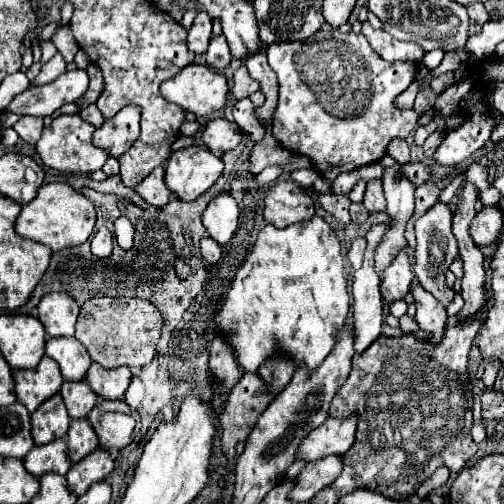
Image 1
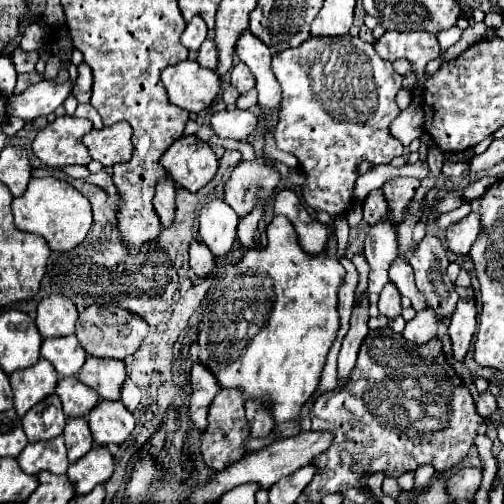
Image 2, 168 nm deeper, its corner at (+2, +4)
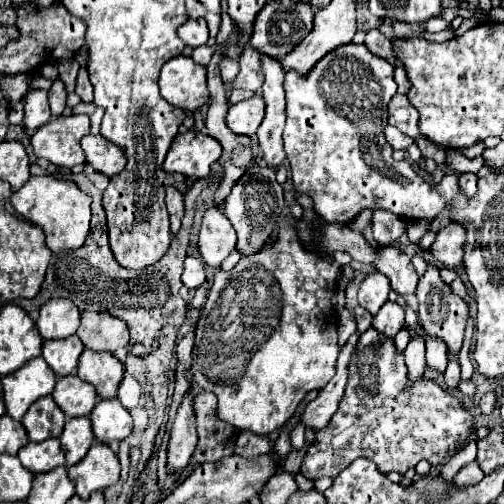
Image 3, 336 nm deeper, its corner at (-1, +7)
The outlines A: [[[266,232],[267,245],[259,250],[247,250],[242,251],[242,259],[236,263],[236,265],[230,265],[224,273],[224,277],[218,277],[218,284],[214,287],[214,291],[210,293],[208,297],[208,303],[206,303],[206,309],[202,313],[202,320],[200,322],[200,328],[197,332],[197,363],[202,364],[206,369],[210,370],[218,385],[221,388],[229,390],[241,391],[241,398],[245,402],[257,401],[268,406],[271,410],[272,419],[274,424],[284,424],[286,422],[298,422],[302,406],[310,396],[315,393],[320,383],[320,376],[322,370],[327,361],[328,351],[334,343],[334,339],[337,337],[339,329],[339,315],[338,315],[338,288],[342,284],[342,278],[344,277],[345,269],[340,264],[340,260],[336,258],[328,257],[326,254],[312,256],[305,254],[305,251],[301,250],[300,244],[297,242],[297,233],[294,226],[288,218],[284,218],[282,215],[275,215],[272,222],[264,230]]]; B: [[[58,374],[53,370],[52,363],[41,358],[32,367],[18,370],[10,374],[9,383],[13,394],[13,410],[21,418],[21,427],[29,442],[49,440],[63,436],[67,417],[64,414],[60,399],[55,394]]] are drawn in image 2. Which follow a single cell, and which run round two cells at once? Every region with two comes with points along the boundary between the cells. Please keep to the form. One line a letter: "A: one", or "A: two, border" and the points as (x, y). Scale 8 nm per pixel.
A: one
B: two, border (54, 394), (52, 393), (34, 404), (21, 418)

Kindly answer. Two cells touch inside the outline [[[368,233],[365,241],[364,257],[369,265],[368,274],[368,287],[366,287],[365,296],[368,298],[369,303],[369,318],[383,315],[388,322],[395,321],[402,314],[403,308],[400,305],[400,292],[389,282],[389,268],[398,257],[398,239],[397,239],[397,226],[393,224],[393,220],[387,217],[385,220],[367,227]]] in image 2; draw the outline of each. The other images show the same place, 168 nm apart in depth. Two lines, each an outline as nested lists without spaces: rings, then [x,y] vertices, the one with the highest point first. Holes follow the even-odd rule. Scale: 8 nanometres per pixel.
[[[387,217],[367,227],[364,257],[369,265],[368,287],[365,296],[369,303],[369,318],[379,315],[378,300],[384,286],[389,283],[389,268],[398,257],[397,226]]]
[[[392,282],[387,283],[380,293],[378,300],[379,315],[383,315],[388,322],[395,321],[402,314],[403,308],[400,305],[400,292],[393,286]]]

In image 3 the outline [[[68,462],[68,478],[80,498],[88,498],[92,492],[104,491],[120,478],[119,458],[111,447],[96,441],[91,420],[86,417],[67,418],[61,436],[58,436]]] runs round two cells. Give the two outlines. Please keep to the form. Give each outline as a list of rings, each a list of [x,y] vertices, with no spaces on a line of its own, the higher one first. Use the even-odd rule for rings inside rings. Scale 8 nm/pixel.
[[[86,416],[67,418],[64,430],[58,437],[64,448],[68,466],[83,460],[96,441],[91,420]]]
[[[95,441],[85,458],[68,466],[68,478],[80,498],[88,498],[92,492],[104,491],[120,478],[119,458],[111,447]]]

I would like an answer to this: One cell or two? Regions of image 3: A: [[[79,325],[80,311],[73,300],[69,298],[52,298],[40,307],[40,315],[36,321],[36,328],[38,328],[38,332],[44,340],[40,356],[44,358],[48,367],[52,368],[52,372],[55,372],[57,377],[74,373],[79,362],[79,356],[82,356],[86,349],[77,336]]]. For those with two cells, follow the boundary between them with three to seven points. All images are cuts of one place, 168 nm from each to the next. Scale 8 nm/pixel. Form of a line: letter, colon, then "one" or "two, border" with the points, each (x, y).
A: two, border (76, 333), (60, 337), (44, 341)

